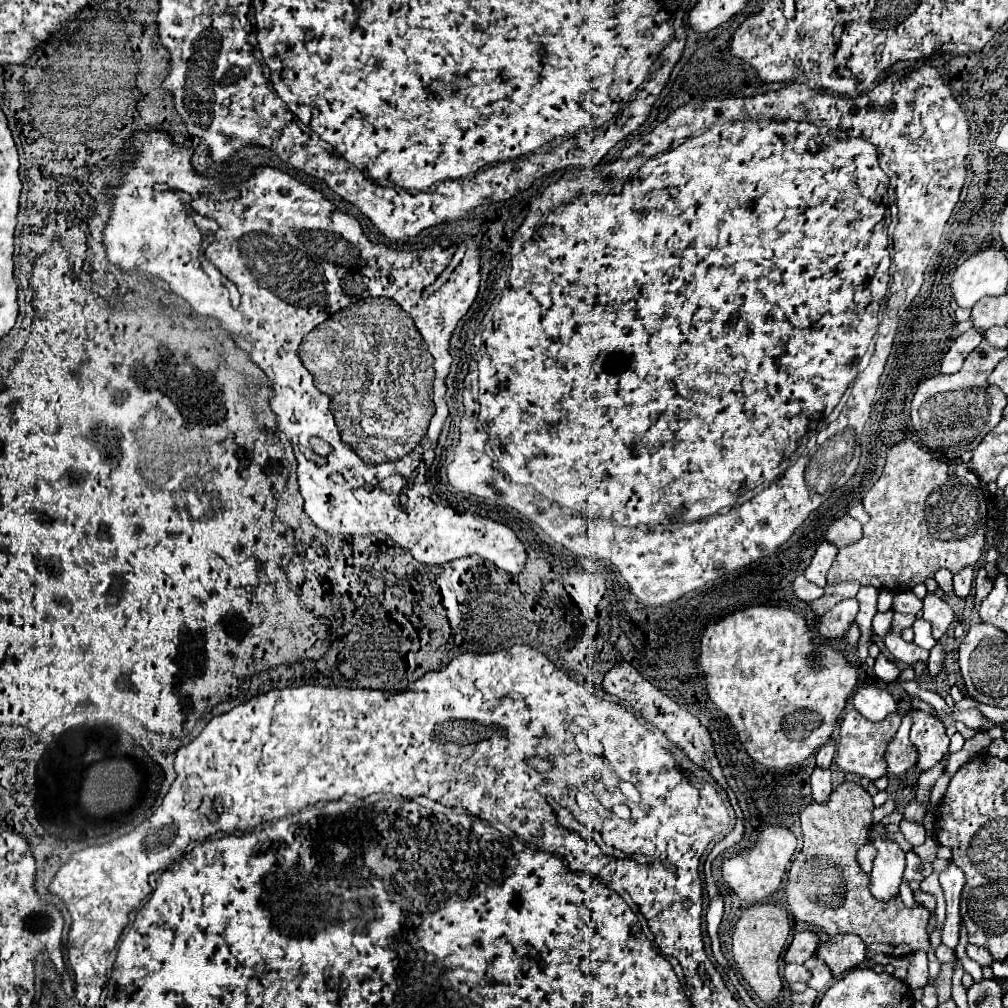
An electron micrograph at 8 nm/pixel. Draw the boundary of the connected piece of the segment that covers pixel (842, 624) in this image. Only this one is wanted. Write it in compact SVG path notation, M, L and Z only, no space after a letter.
M855 598L839 602L833 610L829 610L821 618L821 626L819 626L821 634L827 638L841 638L853 624L857 610L859 610L859 602Z

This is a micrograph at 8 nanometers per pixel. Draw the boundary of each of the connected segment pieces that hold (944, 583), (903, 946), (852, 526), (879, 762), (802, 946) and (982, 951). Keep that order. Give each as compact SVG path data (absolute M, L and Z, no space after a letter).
M939 570L939 572L937 572L933 578L937 580L939 588L941 588L945 594L951 594L951 592L953 592L953 584L951 584L953 574L951 574L951 572L947 572L947 570Z
M855 782L841 786L841 796L831 798L827 804L809 800L799 808L803 828L803 848L793 860L785 894L791 914L807 924L819 926L827 936L857 934L867 944L867 960L877 954L907 956L915 950L929 950L929 936L925 932L929 912L919 906L905 906L901 898L881 902L869 892L871 878L857 864L857 850L867 842L871 830L873 800Z
M843 516L843 518L835 520L829 526L825 540L829 540L829 544L835 544L837 548L841 548L841 546L857 542L861 536L863 536L861 524L855 518L851 518L851 516Z
M849 710L839 724L839 738L837 738L837 752L835 752L835 764L839 766L839 770L865 776L871 782L885 776L883 756L885 756L887 744L895 736L899 724L901 724L901 716L897 712L893 712L891 716L887 716L881 722L869 722L857 710Z
M797 932L787 954L785 954L785 960L787 962L799 962L803 964L805 960L809 960L815 950L819 946L819 936L813 934L813 932Z
M973 944L967 945L966 953L970 959L976 961L981 966L990 966L994 962L988 950L982 947L975 946Z

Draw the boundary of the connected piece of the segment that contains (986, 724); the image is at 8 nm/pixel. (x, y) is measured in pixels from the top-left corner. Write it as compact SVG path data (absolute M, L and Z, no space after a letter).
M978 709L956 712L951 715L955 721L963 722L970 729L989 730L995 723L989 721Z

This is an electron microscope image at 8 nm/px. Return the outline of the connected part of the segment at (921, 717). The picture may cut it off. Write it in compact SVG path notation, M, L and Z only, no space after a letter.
M911 710L911 718L913 718L911 742L919 752L917 766L921 768L921 772L925 772L933 768L947 754L949 736L945 734L943 722L939 722L927 712Z

